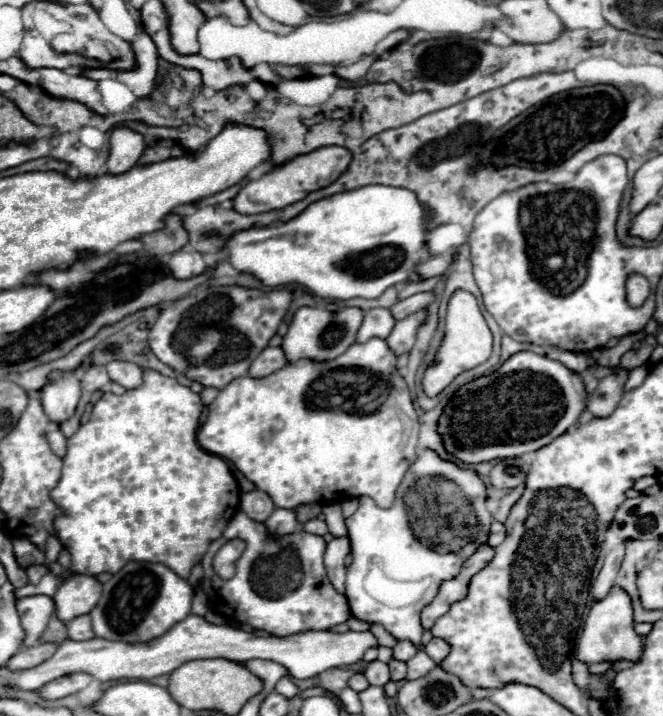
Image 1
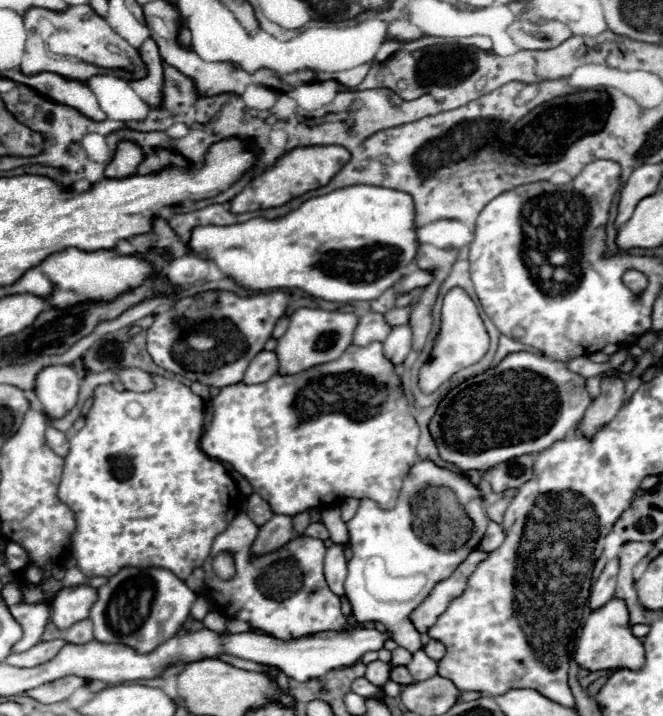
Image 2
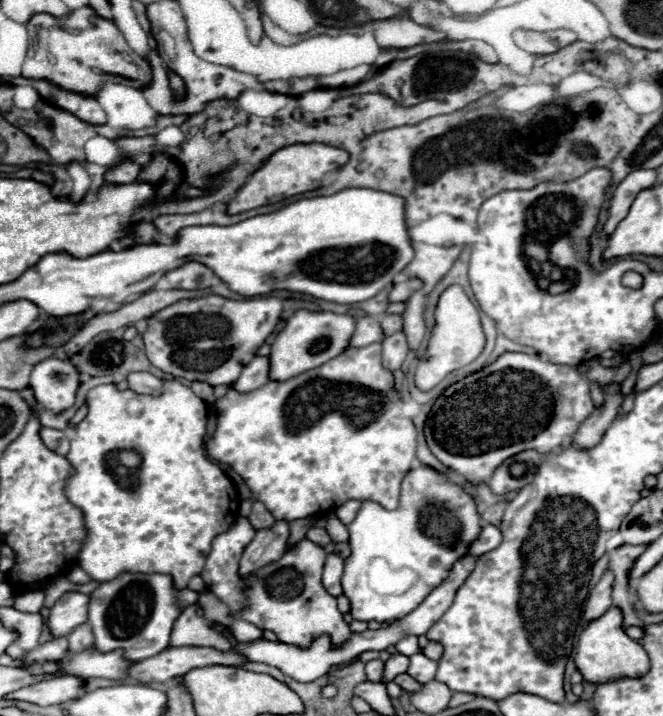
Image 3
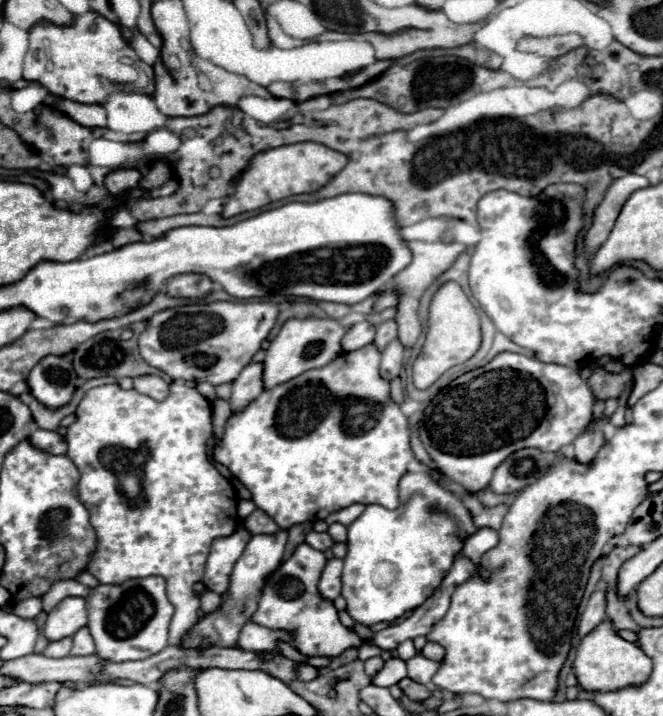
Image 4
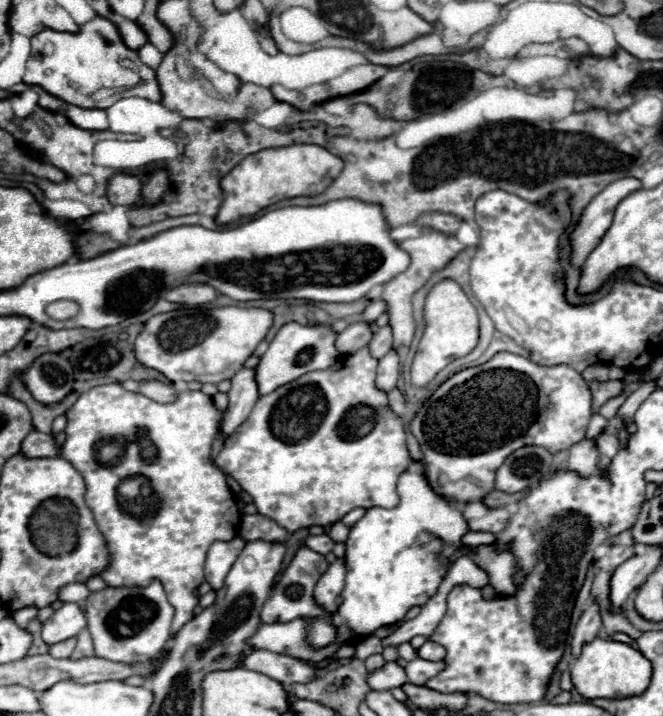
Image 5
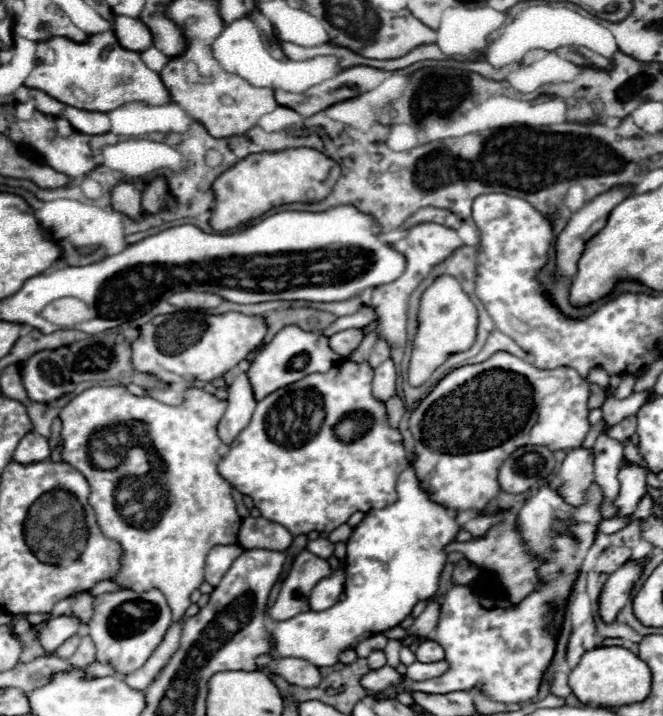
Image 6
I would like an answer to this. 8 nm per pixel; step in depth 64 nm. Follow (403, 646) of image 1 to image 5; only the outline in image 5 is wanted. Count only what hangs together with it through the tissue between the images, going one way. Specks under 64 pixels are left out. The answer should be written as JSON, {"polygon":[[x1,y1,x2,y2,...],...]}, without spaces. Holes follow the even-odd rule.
{"polygon":[[386,662,382,668,368,674,368,686,372,690,392,690,408,682,406,672,396,662]]}

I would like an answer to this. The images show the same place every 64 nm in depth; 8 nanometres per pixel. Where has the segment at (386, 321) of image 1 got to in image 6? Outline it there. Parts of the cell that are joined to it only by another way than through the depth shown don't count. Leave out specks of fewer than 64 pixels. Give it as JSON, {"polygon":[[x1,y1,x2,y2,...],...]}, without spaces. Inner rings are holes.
{"polygon":[[352,328,352,330,342,330,342,332,336,332,334,336,328,338,328,344,330,348,338,354,338,356,348,356,352,350,356,350,356,346,362,342,362,332,358,328]]}

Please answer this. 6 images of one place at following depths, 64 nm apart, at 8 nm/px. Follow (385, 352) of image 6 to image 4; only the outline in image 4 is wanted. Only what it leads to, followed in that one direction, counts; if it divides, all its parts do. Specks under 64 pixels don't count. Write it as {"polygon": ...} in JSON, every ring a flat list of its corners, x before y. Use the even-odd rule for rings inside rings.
{"polygon":[[388,320,376,328,376,338,372,344,382,352,394,338,396,338,396,324,394,324,394,320]]}

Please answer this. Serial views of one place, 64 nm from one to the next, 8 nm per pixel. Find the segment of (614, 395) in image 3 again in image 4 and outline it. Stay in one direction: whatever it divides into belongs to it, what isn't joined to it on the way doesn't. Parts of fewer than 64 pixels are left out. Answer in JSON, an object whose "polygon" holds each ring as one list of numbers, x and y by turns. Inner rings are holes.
{"polygon":[[606,418,600,420,598,424,588,426,576,440,574,440,574,460,580,464,592,464,598,450,604,446,604,434,602,434,602,426,604,426]]}

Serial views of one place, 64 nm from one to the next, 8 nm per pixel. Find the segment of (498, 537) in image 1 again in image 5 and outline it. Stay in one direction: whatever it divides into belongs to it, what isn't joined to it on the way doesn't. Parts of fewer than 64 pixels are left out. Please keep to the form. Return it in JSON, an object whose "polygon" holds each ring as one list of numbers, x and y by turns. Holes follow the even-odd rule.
{"polygon":[[466,532,462,536,462,544,464,546,478,546,478,544,492,544,496,540,494,534,488,532]]}

